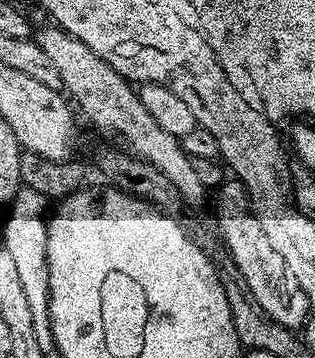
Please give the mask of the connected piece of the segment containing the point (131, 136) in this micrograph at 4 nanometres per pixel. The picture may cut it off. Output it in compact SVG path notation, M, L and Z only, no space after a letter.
M49 25L42 32L37 32L36 41L44 53L48 53L48 61L56 65L60 73L60 81L65 94L76 104L77 110L86 114L86 119L94 127L99 127L104 134L122 135L127 148L133 154L138 155L144 161L156 165L164 177L172 181L172 185L178 191L178 196L183 204L190 209L198 209L208 195L208 188L200 185L200 176L192 170L192 158L183 149L179 136L172 133L164 133L152 113L140 105L140 97L137 90L129 87L127 76L120 74L112 65L108 65L84 41L80 41L74 35L69 35L57 25Z

